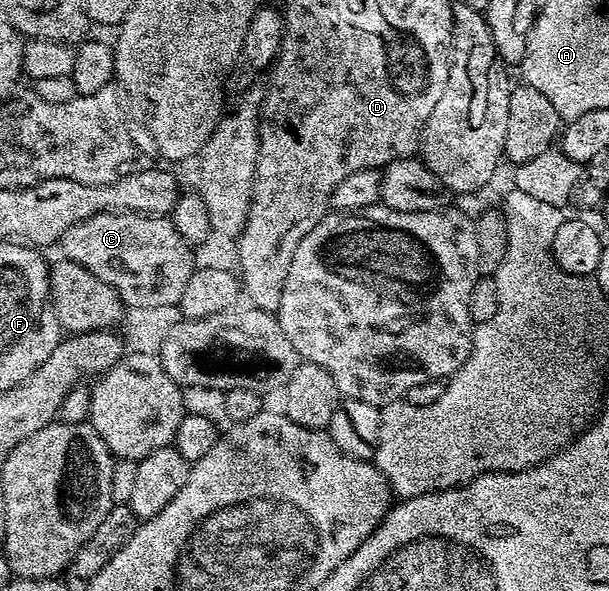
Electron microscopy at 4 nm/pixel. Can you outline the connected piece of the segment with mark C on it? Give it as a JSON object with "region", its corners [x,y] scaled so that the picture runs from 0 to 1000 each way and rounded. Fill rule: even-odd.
{"region":[[[161,357],[108,391],[105,411],[115,425],[110,428],[136,443],[182,447],[209,460],[220,472],[222,484],[233,487],[230,491],[299,489],[322,450],[322,438],[312,428],[314,409],[299,399],[284,371],[278,364],[238,365],[233,359],[177,357]]]}

